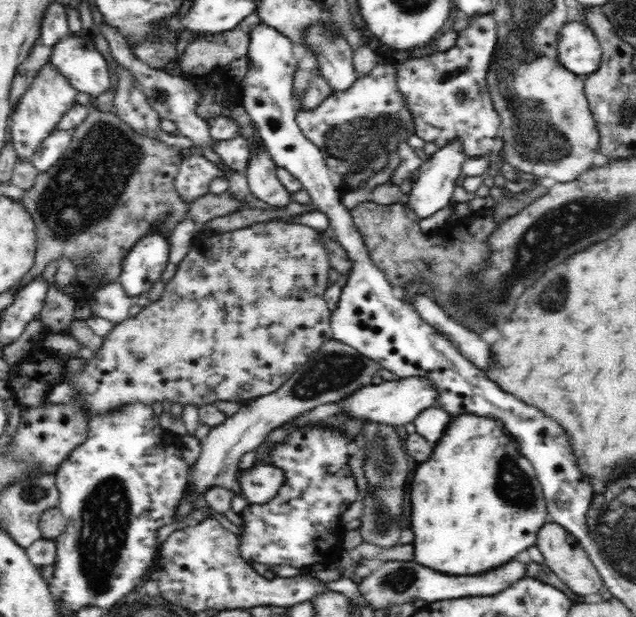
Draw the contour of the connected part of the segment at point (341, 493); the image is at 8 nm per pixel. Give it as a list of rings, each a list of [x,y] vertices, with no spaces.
[[[309,424],[295,429],[284,441],[274,444],[274,447],[264,447],[259,451],[259,456],[263,458],[262,463],[276,464],[282,468],[285,482],[274,499],[263,504],[248,504],[240,513],[243,519],[240,552],[246,562],[262,564],[269,570],[280,565],[311,570],[316,564],[337,563],[345,534],[341,525],[342,513],[359,495],[356,479],[348,466],[350,442],[350,438],[346,436],[346,428],[324,428]]]

